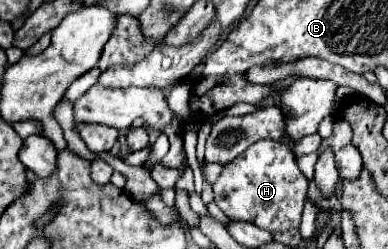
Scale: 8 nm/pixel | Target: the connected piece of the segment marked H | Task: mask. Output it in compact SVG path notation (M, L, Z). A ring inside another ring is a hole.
M261 140L229 162L213 184L215 204L231 220L251 222L263 230L277 232L299 228L301 208L307 198L307 178L295 164L295 154L273 140Z

